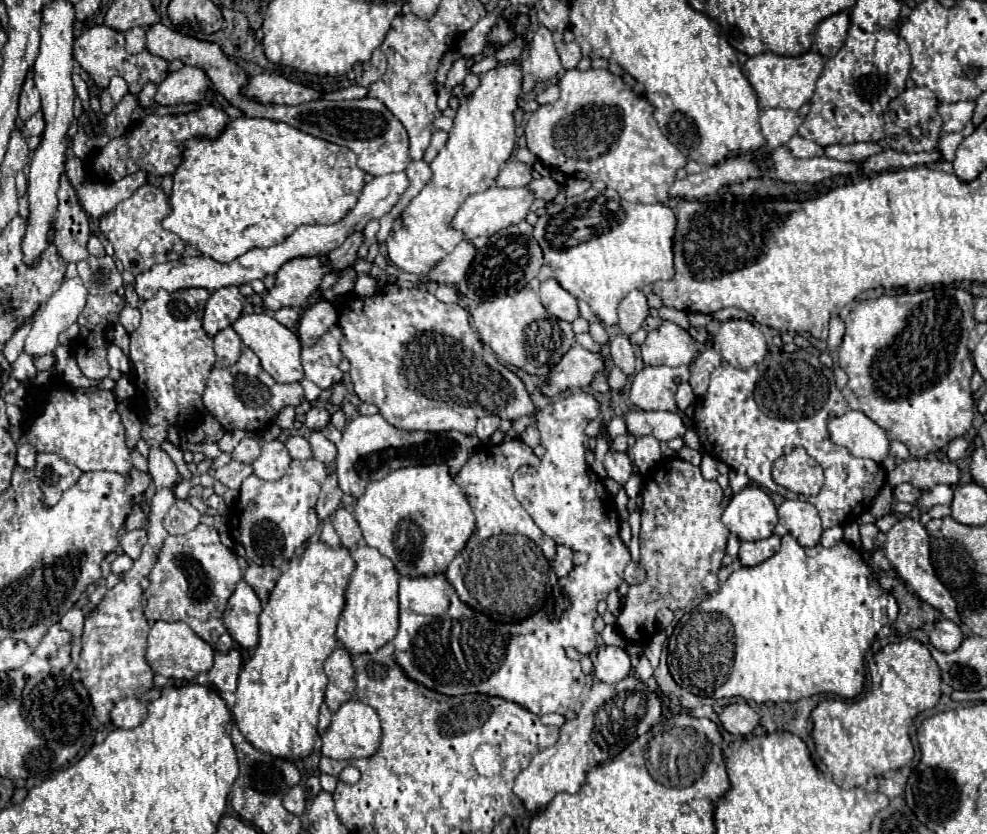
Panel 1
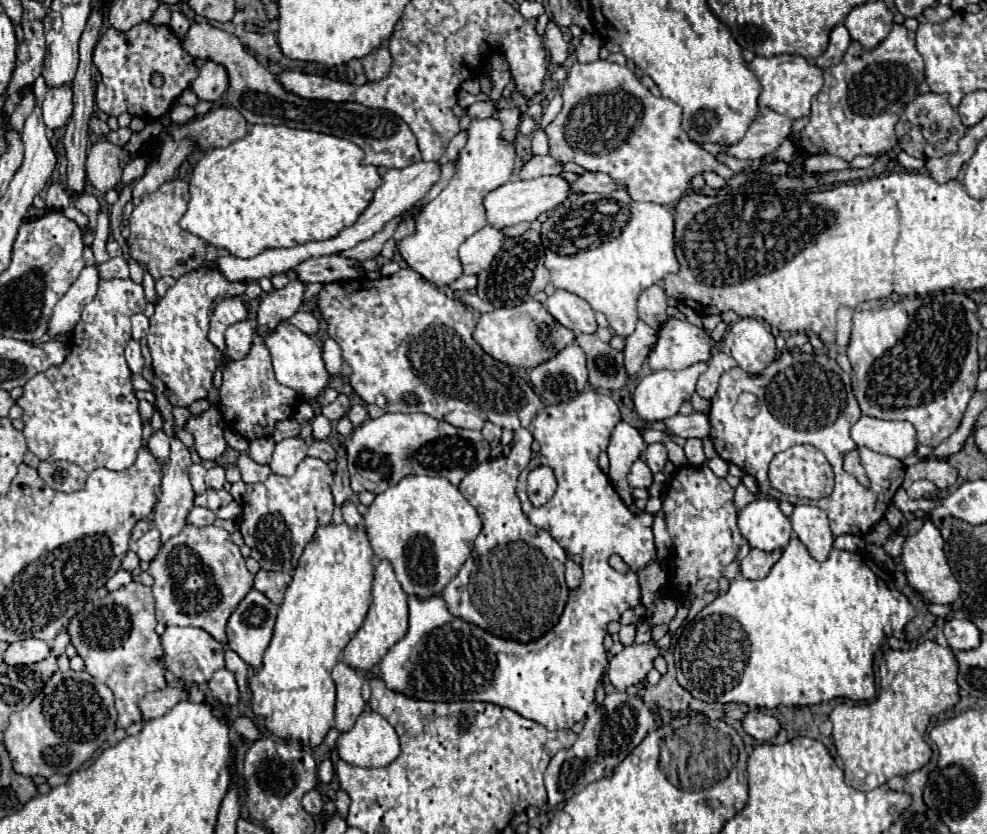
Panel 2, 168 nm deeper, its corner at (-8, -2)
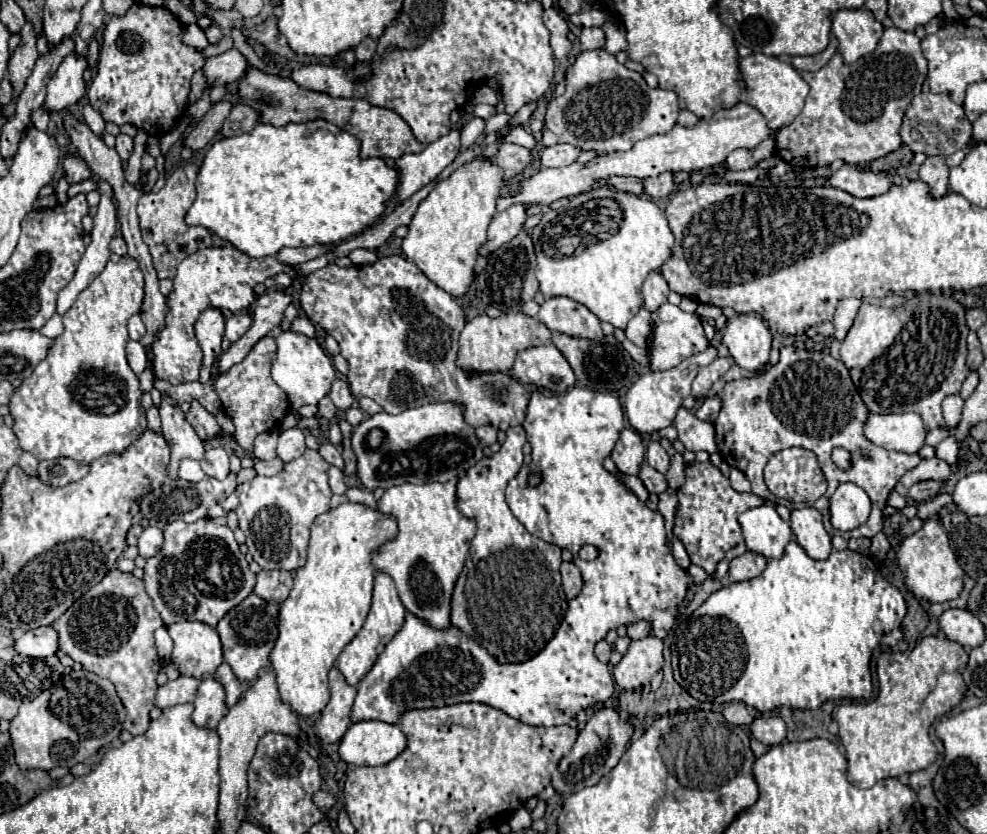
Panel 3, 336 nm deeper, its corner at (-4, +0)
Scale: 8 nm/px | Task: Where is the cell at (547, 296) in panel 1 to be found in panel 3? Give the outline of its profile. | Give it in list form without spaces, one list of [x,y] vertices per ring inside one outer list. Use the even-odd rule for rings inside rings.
[[[565,296],[547,298],[541,304],[539,320],[551,332],[563,332],[563,334],[569,334],[575,338],[587,338],[587,340],[603,336],[599,318],[583,304]]]

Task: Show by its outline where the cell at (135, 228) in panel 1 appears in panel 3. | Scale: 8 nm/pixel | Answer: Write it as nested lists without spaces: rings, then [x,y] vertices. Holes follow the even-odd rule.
[[[185,164],[185,168],[177,168],[169,178],[167,184],[159,192],[149,192],[143,194],[137,206],[139,214],[139,226],[143,240],[149,246],[149,252],[153,256],[153,266],[159,274],[159,278],[173,278],[177,264],[187,258],[189,254],[207,248],[205,242],[211,246],[211,236],[209,230],[205,228],[189,228],[185,224],[185,214],[195,202],[195,178],[197,178],[197,166]]]

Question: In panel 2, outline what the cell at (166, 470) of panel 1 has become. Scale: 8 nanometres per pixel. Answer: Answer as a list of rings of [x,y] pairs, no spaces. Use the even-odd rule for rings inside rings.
[[[163,430],[153,432],[151,438],[149,438],[149,442],[147,442],[147,448],[153,452],[153,456],[159,462],[165,462],[169,458],[169,436]]]

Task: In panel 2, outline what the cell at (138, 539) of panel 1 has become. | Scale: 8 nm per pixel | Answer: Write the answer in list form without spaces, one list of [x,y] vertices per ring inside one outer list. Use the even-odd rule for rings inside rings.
[[[151,528],[149,532],[143,534],[143,538],[139,538],[133,546],[133,550],[137,552],[137,556],[145,562],[151,562],[155,558],[155,554],[159,552],[161,548],[161,540],[159,540],[159,532],[157,528]]]

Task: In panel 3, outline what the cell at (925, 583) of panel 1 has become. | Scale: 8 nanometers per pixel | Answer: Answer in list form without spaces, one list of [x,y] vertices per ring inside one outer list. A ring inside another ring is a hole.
[[[927,520],[919,532],[905,538],[899,546],[897,560],[905,578],[905,586],[915,594],[915,598],[929,602],[947,602],[959,596],[963,588],[963,570],[957,564],[957,558],[949,546],[949,538],[939,522]]]

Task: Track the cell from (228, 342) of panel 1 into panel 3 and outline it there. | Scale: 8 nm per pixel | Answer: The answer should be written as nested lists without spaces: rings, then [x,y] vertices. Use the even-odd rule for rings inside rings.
[[[233,314],[225,322],[225,336],[231,342],[237,342],[249,330],[249,326],[251,326],[251,318],[247,314]]]

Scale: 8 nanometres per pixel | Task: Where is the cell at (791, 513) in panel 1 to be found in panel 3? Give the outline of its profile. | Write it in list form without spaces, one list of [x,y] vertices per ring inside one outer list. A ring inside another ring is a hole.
[[[811,506],[791,510],[791,530],[797,538],[797,544],[813,558],[825,560],[831,554],[831,538],[823,528],[823,518]]]

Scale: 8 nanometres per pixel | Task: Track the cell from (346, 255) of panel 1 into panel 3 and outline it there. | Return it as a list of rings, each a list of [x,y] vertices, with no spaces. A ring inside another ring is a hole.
[[[233,246],[225,248],[205,248],[191,256],[187,256],[179,266],[173,278],[173,290],[167,296],[167,316],[165,326],[157,332],[153,342],[153,372],[159,380],[167,380],[171,384],[195,382],[199,378],[203,354],[201,346],[193,334],[193,322],[197,322],[199,314],[207,308],[221,310],[243,310],[253,302],[253,286],[263,282],[265,278],[273,278],[279,272],[287,272],[293,280],[293,288],[301,290],[305,278],[297,272],[295,266],[281,264],[275,256],[259,258],[259,268],[249,268],[251,258]]]

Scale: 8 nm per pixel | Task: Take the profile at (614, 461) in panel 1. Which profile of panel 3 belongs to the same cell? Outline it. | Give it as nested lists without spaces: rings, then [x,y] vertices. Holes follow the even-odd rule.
[[[647,462],[641,464],[641,470],[639,470],[637,476],[641,478],[641,482],[645,484],[645,488],[647,488],[651,494],[661,494],[661,492],[667,488],[665,478],[663,478],[657,470],[653,470]]]

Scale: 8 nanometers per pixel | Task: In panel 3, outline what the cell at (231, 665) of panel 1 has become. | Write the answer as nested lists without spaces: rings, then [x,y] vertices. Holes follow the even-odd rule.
[[[207,676],[199,686],[193,722],[203,728],[215,728],[227,710],[229,708],[225,706],[225,690],[221,690],[221,682],[217,682],[213,676]]]

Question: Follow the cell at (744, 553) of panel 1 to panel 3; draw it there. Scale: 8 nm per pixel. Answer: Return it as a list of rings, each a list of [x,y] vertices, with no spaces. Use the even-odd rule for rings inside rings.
[[[745,552],[739,558],[729,562],[729,580],[731,582],[743,582],[743,580],[751,580],[763,574],[767,566],[767,558],[755,552]]]

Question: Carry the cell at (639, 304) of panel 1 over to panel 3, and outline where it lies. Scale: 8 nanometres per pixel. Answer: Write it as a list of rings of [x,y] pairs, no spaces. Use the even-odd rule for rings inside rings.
[[[651,272],[643,282],[643,308],[653,312],[667,302],[667,296],[669,296],[669,286],[665,278],[659,272]]]

